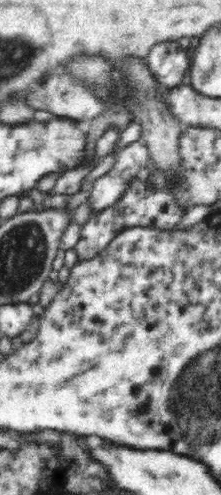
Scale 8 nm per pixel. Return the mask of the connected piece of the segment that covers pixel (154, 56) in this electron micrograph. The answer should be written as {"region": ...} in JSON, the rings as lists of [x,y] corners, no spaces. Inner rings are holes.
{"region":[[[177,40],[153,45],[143,60],[150,78],[154,78],[160,86],[170,88],[187,82],[190,51],[181,48]]]}

